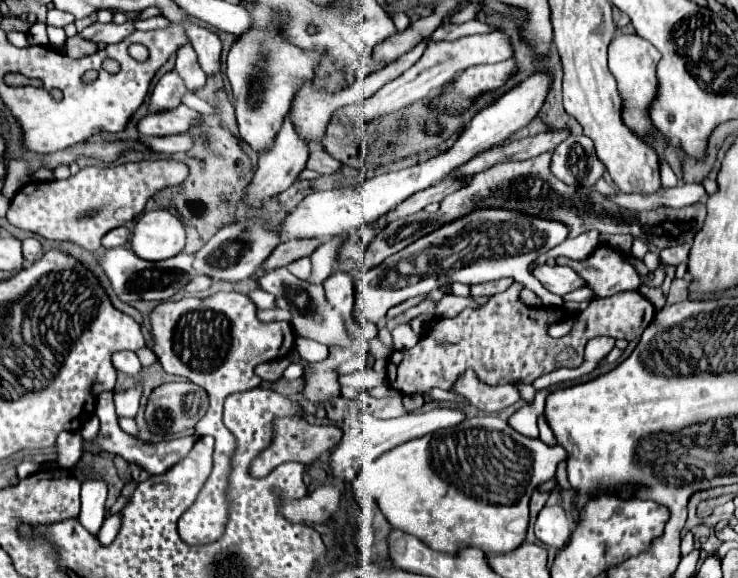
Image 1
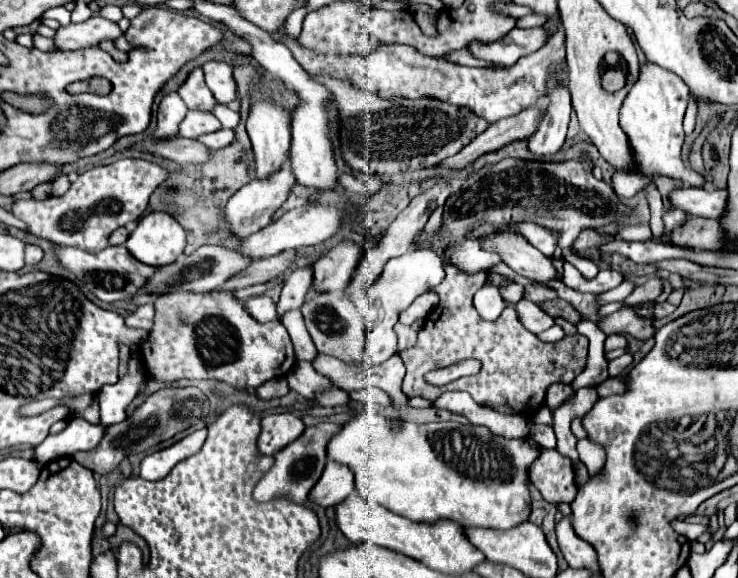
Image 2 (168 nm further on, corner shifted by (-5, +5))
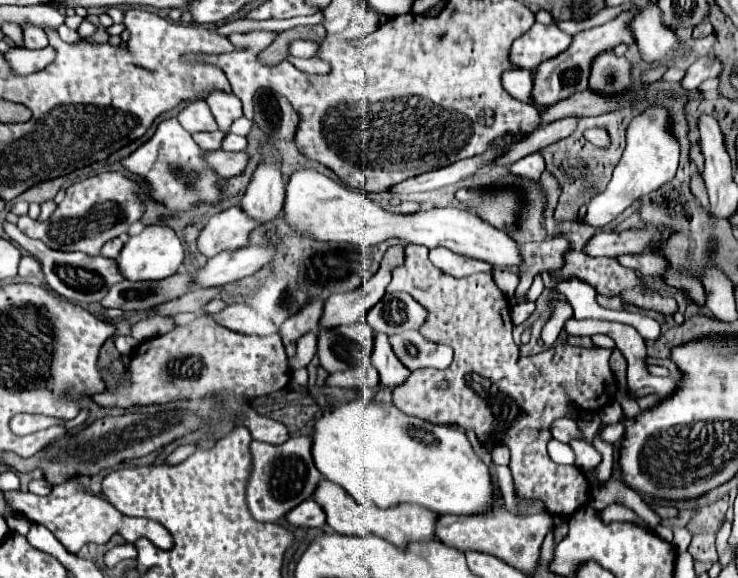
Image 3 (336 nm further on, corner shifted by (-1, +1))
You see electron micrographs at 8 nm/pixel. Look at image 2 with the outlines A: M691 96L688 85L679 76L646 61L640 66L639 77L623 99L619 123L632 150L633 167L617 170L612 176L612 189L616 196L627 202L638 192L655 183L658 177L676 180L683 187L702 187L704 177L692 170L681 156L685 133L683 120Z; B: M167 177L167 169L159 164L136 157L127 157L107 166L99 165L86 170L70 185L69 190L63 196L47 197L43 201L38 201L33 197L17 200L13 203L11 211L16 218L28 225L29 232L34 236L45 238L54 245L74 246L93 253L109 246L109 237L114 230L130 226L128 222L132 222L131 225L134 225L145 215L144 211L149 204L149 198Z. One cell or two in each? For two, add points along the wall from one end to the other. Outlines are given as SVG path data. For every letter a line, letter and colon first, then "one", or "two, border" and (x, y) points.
A: one
B: one

